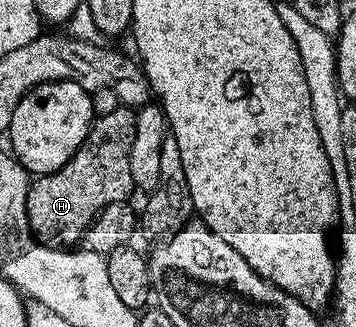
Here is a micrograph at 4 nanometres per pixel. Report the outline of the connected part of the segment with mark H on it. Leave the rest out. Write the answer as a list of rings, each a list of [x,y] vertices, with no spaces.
[[[121,107],[117,111],[109,111],[109,115],[98,115],[92,120],[91,129],[85,135],[81,147],[61,167],[52,173],[36,176],[27,187],[27,218],[31,234],[43,245],[54,249],[75,247],[86,238],[87,228],[95,216],[109,203],[127,201],[133,193],[133,175],[129,175],[129,147],[133,147],[133,131],[135,130],[136,110]]]

